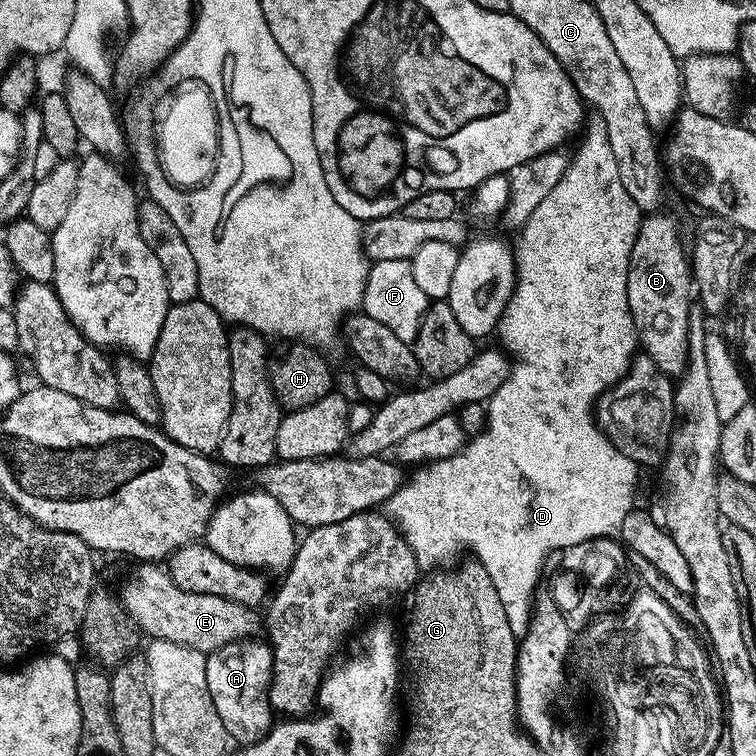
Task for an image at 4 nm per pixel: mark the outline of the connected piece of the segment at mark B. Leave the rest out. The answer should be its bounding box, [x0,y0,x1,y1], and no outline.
[626,214,694,378]

